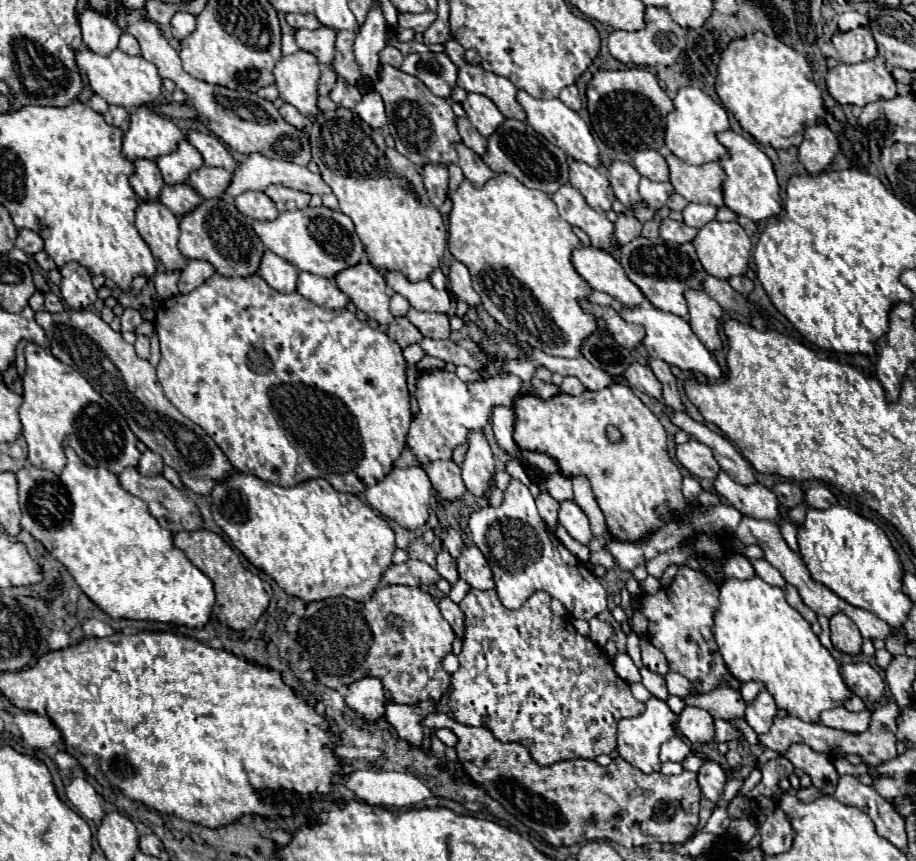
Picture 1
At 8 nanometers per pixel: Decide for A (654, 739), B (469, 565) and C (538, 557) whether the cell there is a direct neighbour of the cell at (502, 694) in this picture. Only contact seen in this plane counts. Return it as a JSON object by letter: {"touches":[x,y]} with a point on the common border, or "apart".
{"A":{"touches":[626,717]},"B":{"touches":[482,589]},"C":{"touches":[523,602]}}

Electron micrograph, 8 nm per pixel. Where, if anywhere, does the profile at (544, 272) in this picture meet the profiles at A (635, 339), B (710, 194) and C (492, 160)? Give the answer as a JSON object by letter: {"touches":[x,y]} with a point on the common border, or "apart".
{"A":{"touches":[592,313]},"B":"apart","C":{"touches":[523,183]}}

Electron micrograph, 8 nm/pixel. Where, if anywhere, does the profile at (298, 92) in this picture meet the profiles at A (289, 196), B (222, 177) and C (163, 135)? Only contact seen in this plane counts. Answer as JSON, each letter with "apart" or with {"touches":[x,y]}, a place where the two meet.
{"A":"apart","B":"apart","C":"apart"}

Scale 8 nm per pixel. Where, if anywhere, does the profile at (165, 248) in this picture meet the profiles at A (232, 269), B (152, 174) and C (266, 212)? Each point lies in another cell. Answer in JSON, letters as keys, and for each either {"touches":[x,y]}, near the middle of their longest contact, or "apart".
{"A":{"touches":[178,241]},"B":{"touches":[148,202]},"C":"apart"}

